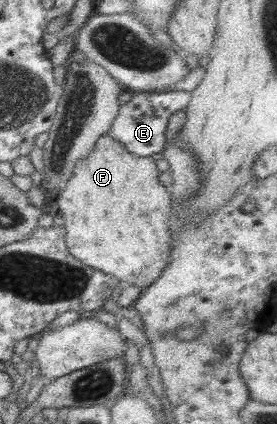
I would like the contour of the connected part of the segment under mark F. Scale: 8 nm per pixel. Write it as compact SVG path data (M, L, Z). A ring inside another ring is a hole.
M105 134L103 137L99 137L93 145L93 149L89 151L87 157L79 159L71 171L71 177L65 183L64 189L61 190L56 199L57 203L57 214L62 217L64 221L64 242L66 243L67 252L74 258L77 259L80 263L95 269L96 271L101 271L103 274L112 275L116 277L123 285L136 285L141 289L145 289L152 281L155 281L163 272L165 265L169 263L169 247L171 245L171 235L168 230L168 221L170 219L170 206L171 198L169 189L164 188L161 183L158 181L158 171L155 166L156 157L137 157L131 155L125 151L125 147L113 137Z

